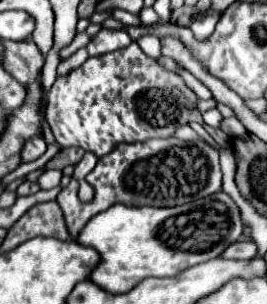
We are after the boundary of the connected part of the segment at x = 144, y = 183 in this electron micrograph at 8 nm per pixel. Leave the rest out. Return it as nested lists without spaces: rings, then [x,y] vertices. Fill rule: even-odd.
[[[177,138],[147,140],[135,144],[119,144],[111,154],[99,158],[93,172],[87,174],[87,182],[93,186],[95,196],[91,202],[81,202],[77,192],[79,184],[69,182],[57,196],[57,204],[65,214],[71,236],[89,222],[91,216],[121,202],[125,206],[177,206],[195,198],[211,196],[221,190],[221,168],[217,148],[205,142],[183,142]]]

